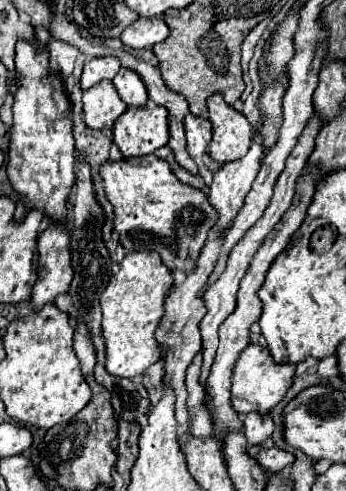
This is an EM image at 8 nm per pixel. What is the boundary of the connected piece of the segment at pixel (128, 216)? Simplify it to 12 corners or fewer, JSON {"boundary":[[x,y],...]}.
{"boundary":[[156,155],[104,161],[126,251],[196,269],[216,221]]}

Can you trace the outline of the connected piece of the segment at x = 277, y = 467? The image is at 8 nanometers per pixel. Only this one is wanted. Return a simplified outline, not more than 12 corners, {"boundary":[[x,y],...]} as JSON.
{"boundary":[[250,447],[248,453],[270,473],[294,463],[278,447]]}

